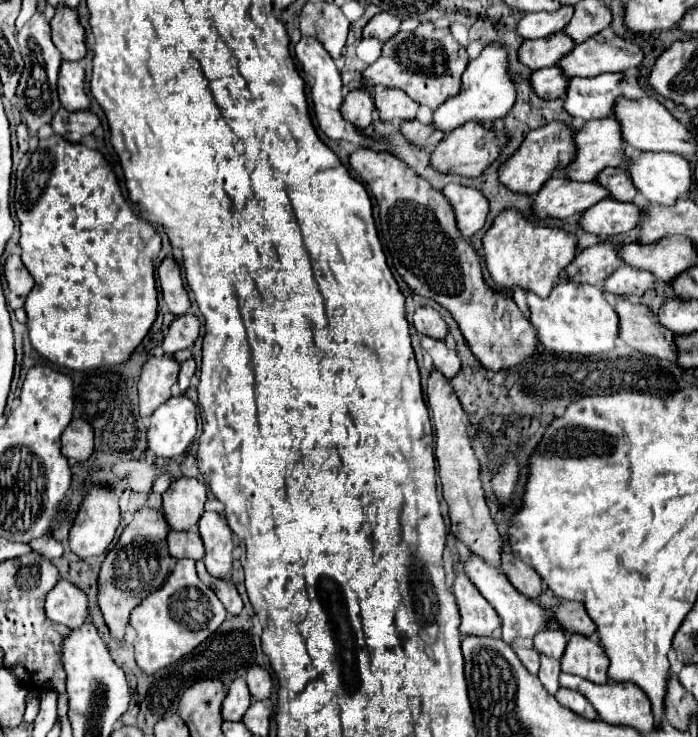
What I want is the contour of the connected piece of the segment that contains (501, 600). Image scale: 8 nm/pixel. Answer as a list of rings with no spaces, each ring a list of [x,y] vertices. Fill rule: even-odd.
[[[462,550],[458,566],[460,566],[462,572],[472,580],[472,584],[476,584],[478,592],[492,604],[492,608],[494,608],[494,610],[498,612],[498,616],[502,618],[502,640],[504,640],[506,644],[510,644],[516,636],[530,636],[530,638],[532,638],[532,636],[546,624],[548,618],[546,618],[546,612],[540,608],[540,604],[536,604],[536,602],[524,598],[524,596],[508,582],[508,578],[506,578],[502,572],[498,572],[498,570],[490,568],[488,564],[484,564],[482,558],[478,558],[478,556],[474,556],[474,554],[468,556],[468,552]]]

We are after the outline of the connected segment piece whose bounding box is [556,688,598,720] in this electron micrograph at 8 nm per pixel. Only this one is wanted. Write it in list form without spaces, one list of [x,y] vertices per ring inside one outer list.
[[[560,688],[556,692],[556,700],[564,706],[564,708],[570,708],[574,714],[586,718],[586,720],[598,720],[598,714],[596,710],[592,708],[592,704],[588,704],[588,700],[576,692],[576,690],[566,690],[566,688]]]

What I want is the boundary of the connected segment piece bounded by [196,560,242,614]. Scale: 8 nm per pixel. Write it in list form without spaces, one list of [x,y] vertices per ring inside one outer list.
[[[196,562],[196,570],[198,570],[198,576],[200,580],[210,586],[216,596],[220,598],[220,602],[224,604],[224,608],[230,612],[230,614],[240,614],[242,612],[242,598],[234,586],[232,580],[226,580],[226,578],[216,578],[216,576],[210,576],[204,568],[204,562]]]

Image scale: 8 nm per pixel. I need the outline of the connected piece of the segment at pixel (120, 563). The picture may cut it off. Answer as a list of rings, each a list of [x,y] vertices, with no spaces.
[[[138,510],[134,514],[134,520],[124,528],[118,544],[106,554],[102,562],[98,576],[98,604],[104,614],[108,632],[116,642],[124,640],[130,610],[138,606],[152,590],[158,590],[176,564],[176,560],[170,558],[166,548],[166,534],[170,532],[170,528],[164,522],[166,520],[162,512],[158,510]]]

